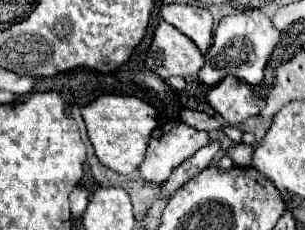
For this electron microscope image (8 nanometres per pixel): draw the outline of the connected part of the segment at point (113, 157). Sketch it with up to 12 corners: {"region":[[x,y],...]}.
{"region":[[132,95],[82,107],[96,157],[116,173],[144,161],[158,111]]}

